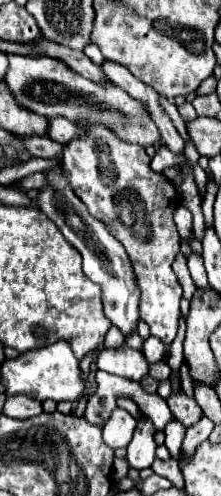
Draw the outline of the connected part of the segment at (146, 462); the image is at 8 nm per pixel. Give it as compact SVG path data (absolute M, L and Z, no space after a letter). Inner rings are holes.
M143 419L137 423L133 441L127 447L127 457L125 457L131 469L141 471L145 467L151 467L151 463L155 461L157 443L153 441L153 433L155 433L155 427L149 419Z

